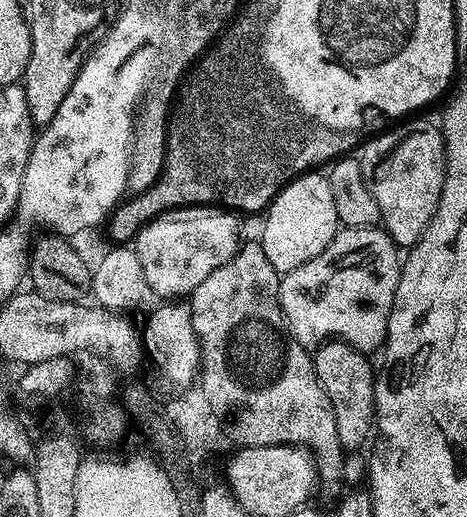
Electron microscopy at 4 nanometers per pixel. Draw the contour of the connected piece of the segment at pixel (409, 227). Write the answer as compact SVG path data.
M408 119L395 129L389 127L373 136L371 139L363 142L364 150L358 153L360 166L362 167L362 175L366 179L366 187L370 187L370 195L374 195L374 200L378 202L378 211L380 212L380 225L385 233L391 237L393 243L398 247L411 247L419 241L420 237L426 231L428 224L434 219L434 215L438 211L438 199L442 195L442 183L444 182L444 168L446 167L446 159L448 156L444 154L444 134L439 124L431 125L428 121L412 121L416 119Z

